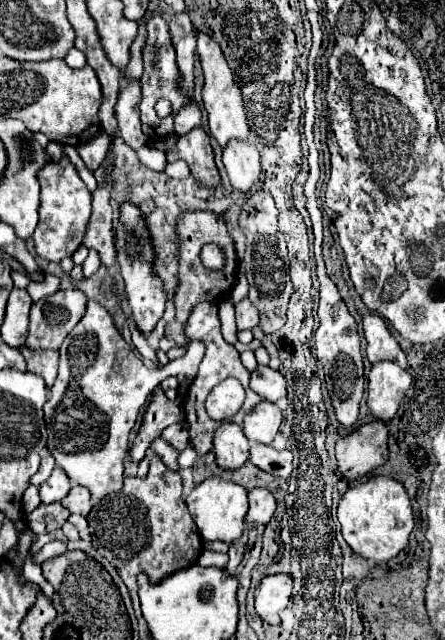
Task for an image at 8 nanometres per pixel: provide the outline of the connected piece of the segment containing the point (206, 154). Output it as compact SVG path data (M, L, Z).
M195 128L185 136L177 138L175 144L175 152L169 150L167 152L167 160L175 162L175 160L185 160L191 168L191 174L207 188L215 188L221 178L219 178L219 170L213 162L213 150L209 144L209 136L205 134L203 128Z

